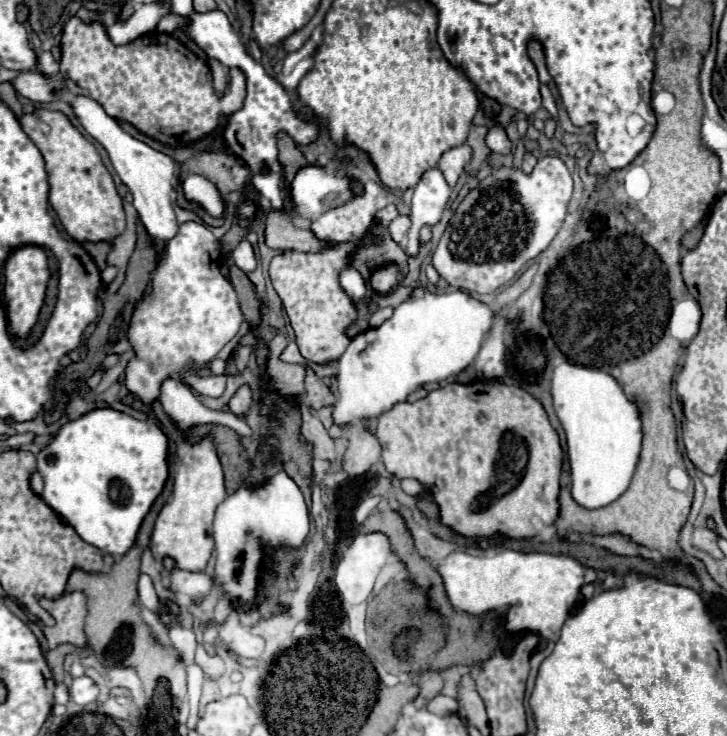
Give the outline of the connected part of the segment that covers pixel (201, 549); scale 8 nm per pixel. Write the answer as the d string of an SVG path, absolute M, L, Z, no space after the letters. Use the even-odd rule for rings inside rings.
M210 435L202 437L198 443L192 443L187 447L185 454L177 457L175 463L169 461L169 471L174 471L170 474L173 476L172 495L168 497L166 505L162 507L156 519L150 549L156 561L170 555L180 569L202 571L206 569L206 563L214 549L214 539L212 539L214 511L226 497L224 473L212 437Z

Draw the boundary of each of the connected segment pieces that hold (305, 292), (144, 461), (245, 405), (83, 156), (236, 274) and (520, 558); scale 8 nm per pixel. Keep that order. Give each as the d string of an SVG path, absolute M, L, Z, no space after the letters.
M366 181L362 193L352 201L328 209L318 215L310 231L324 247L316 253L300 253L300 251L282 251L270 263L270 279L272 285L282 299L284 311L290 319L290 325L296 335L296 343L300 355L314 365L328 365L338 361L346 351L350 337L346 329L356 321L356 307L346 291L340 287L340 271L350 265L352 255L356 253L362 239L376 225L376 213L388 205L386 189L376 181Z
M94 409L66 423L54 441L38 455L38 471L44 479L42 501L66 519L90 545L108 555L124 555L136 539L138 527L168 479L168 439L156 421L138 421L114 409Z
M242 385L242 387L234 393L234 397L230 399L228 409L230 409L230 413L234 413L236 417L244 417L244 415L250 411L250 407L252 407L252 391L250 391L248 385Z
M36 109L28 115L22 115L20 125L46 161L50 183L48 201L58 213L68 235L80 243L110 241L120 235L126 227L122 199L96 147L70 123L70 119L62 111Z
M234 265L230 267L230 279L232 279L234 287L236 287L236 293L238 293L238 299L240 299L240 307L242 307L242 313L244 313L246 321L250 321L252 325L258 325L260 323L260 309L258 309L258 301L256 301L252 283Z
M506 549L492 557L476 557L464 551L454 551L444 563L438 563L444 587L456 609L482 615L498 605L510 605L506 615L506 629L510 633L538 633L544 639L556 641L560 627L580 597L584 583L584 567L568 555L550 553L520 553Z

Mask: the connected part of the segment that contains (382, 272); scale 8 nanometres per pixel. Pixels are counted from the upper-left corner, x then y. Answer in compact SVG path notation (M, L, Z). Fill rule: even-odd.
M386 265L386 267L378 269L378 271L374 271L372 273L372 287L378 293L388 293L394 287L394 283L398 283L396 271L398 271L396 265Z

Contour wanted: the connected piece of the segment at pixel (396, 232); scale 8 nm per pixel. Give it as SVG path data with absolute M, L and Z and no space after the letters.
M399 215L388 226L388 232L396 243L400 243L404 239L406 232L410 229L410 226L410 216Z

